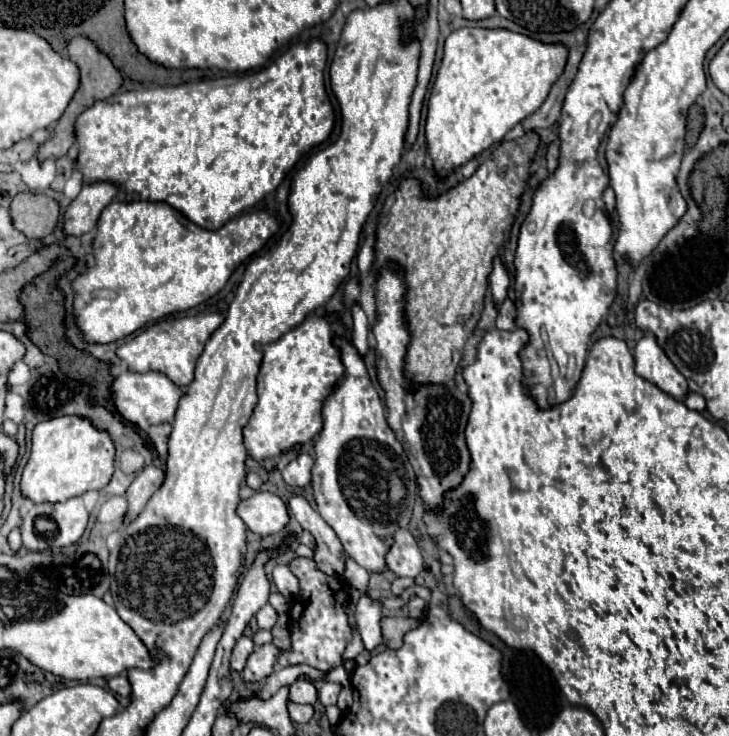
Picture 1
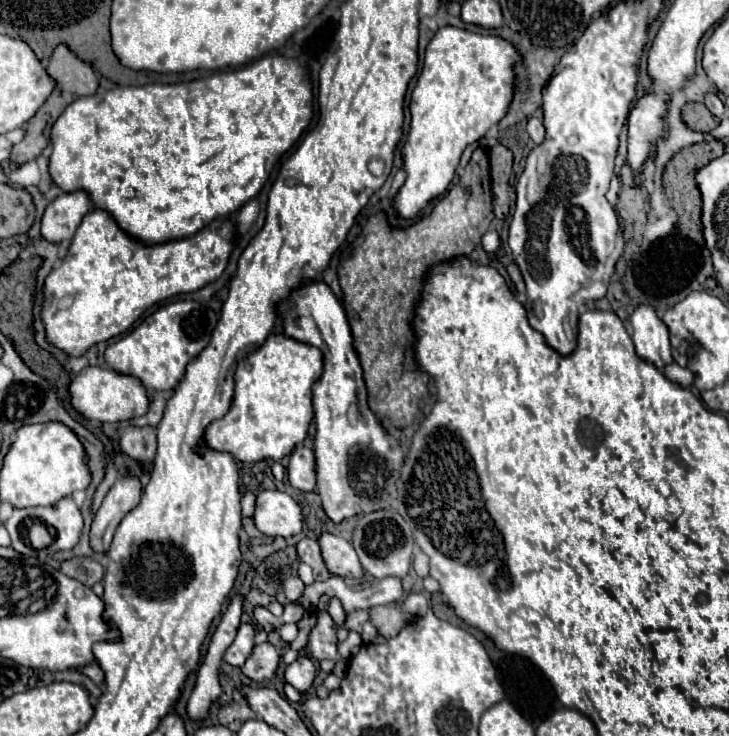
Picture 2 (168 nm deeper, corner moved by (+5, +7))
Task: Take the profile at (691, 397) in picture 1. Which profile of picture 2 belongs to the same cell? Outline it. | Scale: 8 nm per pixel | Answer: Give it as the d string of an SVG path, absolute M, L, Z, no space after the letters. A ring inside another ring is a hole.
M672 362L668 368L664 368L664 376L682 388L690 388L694 384L692 372L688 372L688 368L680 368L676 362Z

